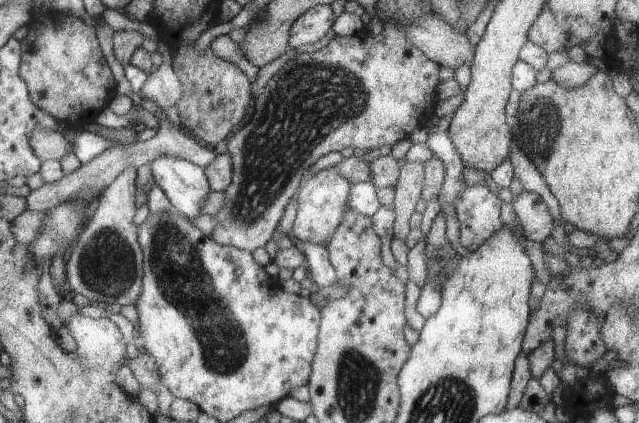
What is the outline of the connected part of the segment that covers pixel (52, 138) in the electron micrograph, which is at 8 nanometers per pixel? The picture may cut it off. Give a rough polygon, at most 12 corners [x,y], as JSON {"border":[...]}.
{"border":[[34,129],[33,150],[41,162],[60,162],[71,151],[62,131]]}

